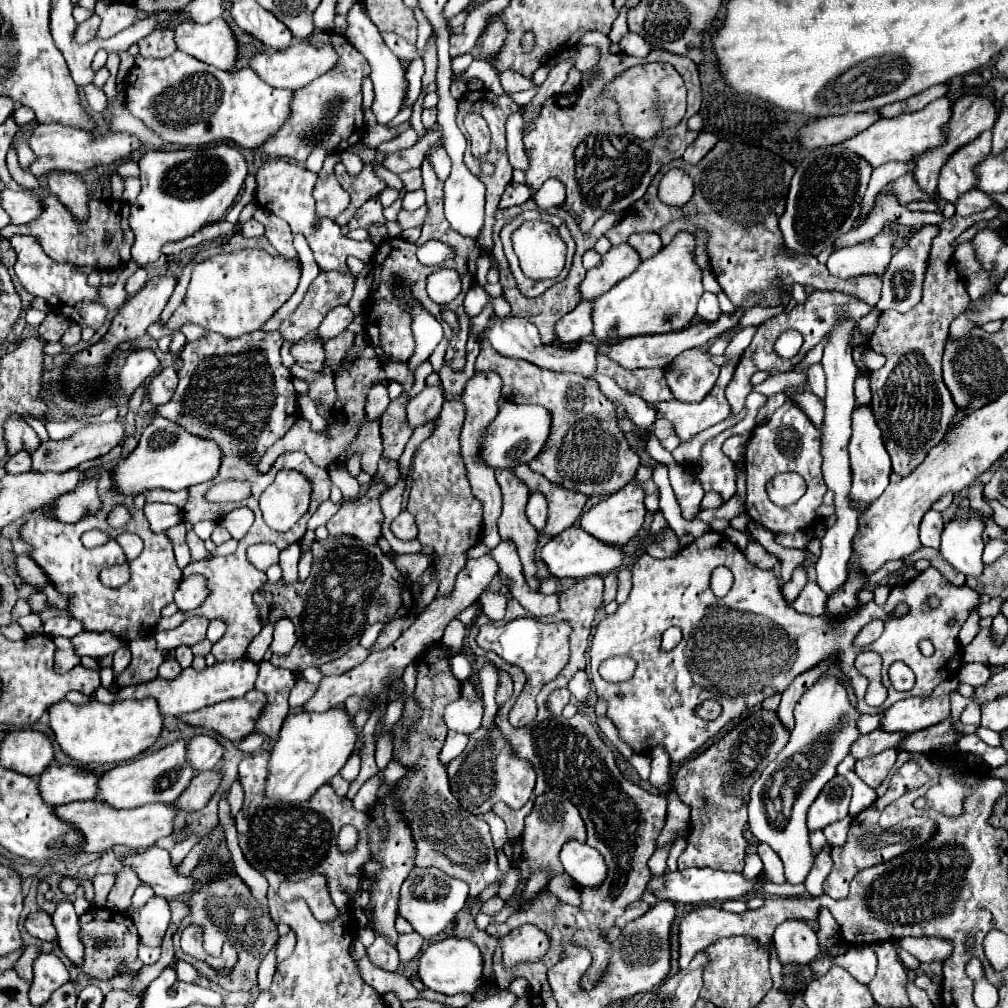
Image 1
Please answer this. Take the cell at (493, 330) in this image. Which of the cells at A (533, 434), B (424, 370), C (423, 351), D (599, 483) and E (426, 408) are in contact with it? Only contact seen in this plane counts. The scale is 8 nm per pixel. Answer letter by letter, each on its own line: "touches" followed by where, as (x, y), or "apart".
A: apart
B: apart
C: apart
D: touches (532, 362)
E: apart

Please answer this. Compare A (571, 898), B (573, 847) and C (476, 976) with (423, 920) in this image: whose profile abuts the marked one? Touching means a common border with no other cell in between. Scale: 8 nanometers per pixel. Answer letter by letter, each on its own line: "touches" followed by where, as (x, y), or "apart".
A: apart
B: apart
C: touches (436, 939)

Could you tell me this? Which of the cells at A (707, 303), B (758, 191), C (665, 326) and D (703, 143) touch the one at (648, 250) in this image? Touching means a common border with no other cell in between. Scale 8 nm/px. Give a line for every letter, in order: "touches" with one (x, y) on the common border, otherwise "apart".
A: apart
B: touches (642, 232)
C: touches (653, 255)
D: apart

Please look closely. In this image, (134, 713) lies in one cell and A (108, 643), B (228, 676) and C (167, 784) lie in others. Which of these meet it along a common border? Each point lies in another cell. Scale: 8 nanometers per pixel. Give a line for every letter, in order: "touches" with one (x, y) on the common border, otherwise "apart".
A: apart
B: touches (133, 698)
C: touches (134, 758)

